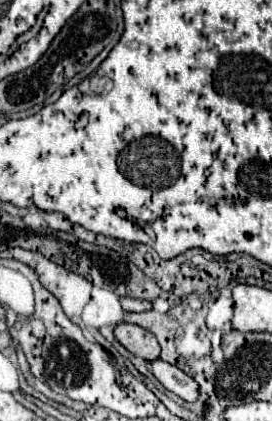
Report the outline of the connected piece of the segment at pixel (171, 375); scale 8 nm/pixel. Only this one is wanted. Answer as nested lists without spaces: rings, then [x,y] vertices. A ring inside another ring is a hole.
[[[155,359],[149,363],[149,369],[167,391],[173,391],[183,401],[195,401],[197,399],[197,383],[189,375],[185,375],[179,367],[165,363],[161,359]]]

